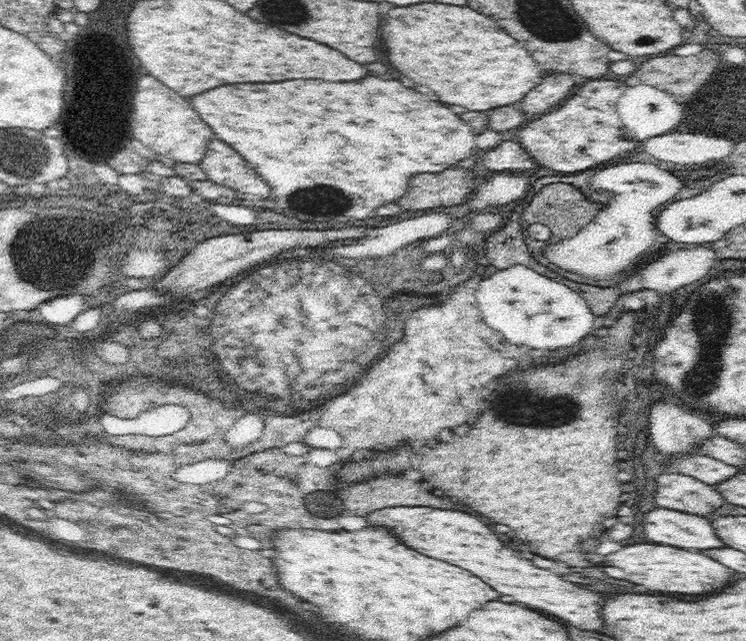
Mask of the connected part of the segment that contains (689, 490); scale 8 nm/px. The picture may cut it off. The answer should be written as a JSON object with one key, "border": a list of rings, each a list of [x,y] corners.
{"border":[[[662,474],[656,478],[656,484],[656,507],[676,508],[682,512],[702,516],[718,510],[724,504],[713,485],[702,484],[700,480],[690,476]]]}

